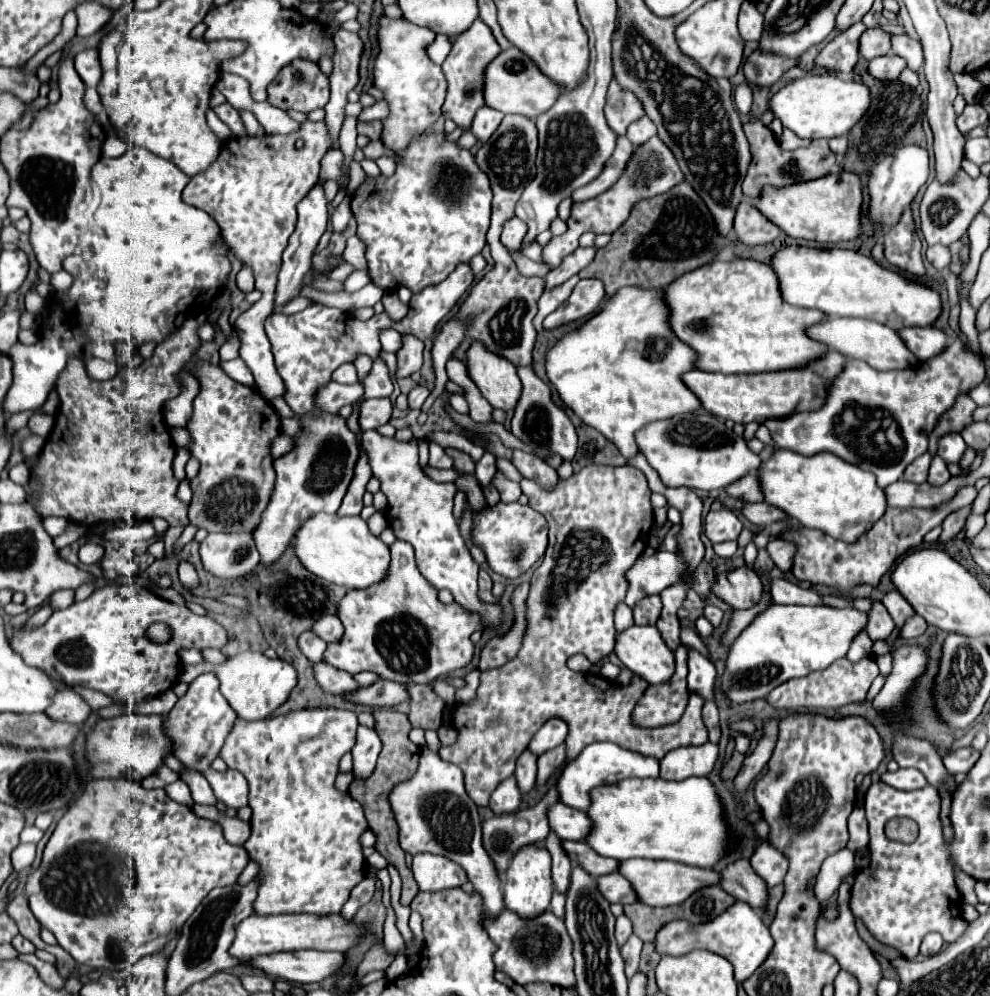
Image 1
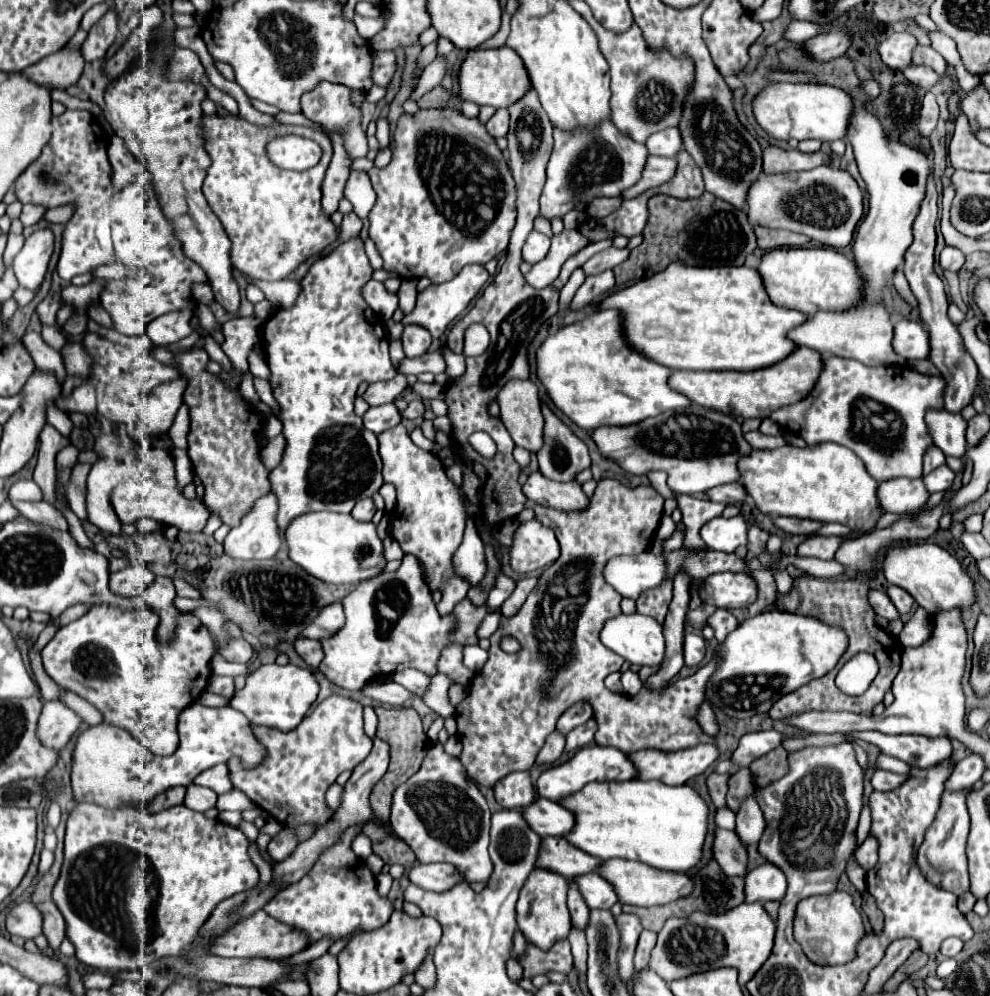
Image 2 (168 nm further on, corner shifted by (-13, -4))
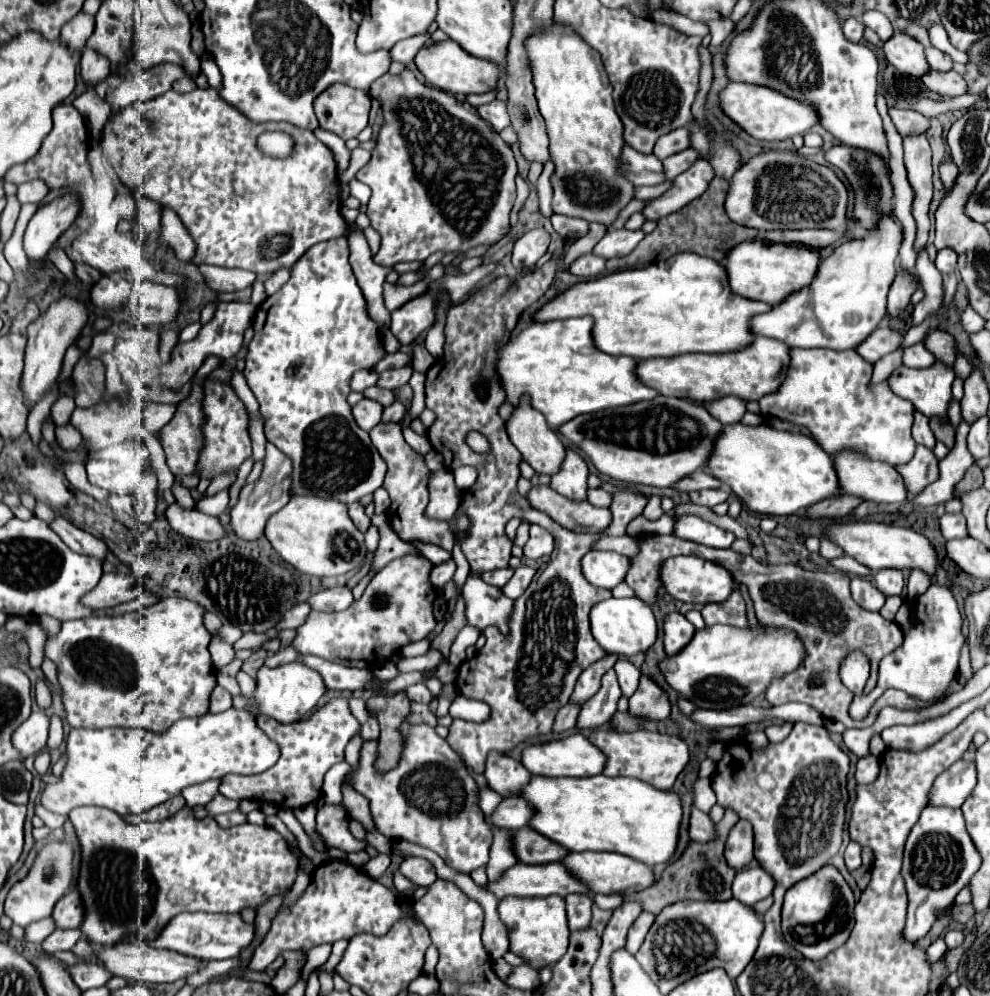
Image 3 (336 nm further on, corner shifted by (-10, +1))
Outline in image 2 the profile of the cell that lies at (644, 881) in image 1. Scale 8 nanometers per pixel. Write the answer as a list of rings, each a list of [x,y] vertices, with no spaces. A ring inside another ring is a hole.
[[[609,859],[603,863],[603,869],[599,869],[599,875],[605,877],[617,891],[621,903],[637,905],[637,907],[657,907],[667,905],[671,901],[683,899],[691,895],[695,881],[689,873],[677,873],[677,871],[659,871],[645,863],[635,863],[627,859]]]

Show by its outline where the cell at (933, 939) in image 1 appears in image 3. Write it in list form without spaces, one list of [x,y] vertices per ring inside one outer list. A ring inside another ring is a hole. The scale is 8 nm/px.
[[[948,930],[948,932],[944,934],[944,940],[946,940],[946,944],[948,944],[950,950],[952,950],[952,948],[958,948],[958,946],[962,946],[962,942],[964,942],[964,932],[962,932],[962,930]]]

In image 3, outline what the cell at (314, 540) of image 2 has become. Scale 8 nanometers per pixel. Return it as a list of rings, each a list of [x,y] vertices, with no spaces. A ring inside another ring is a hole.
[[[290,496],[290,502],[272,514],[264,528],[272,548],[302,574],[340,576],[360,568],[366,558],[364,534],[352,524],[344,502],[320,496]]]

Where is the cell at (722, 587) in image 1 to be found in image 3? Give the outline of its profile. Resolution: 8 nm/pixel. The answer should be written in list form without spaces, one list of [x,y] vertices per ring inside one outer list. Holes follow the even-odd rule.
[[[676,556],[666,560],[660,566],[660,582],[662,588],[680,602],[692,602],[692,604],[708,604],[708,602],[724,602],[728,594],[732,594],[734,580],[732,574],[722,568],[720,564],[696,558],[696,556]]]

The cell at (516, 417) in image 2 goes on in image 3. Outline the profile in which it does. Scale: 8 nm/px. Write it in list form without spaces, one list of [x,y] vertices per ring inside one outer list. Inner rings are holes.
[[[528,404],[516,408],[506,422],[508,436],[512,444],[522,452],[522,458],[538,472],[554,476],[560,472],[566,458],[566,448],[554,430],[544,424],[540,412],[532,412]]]

